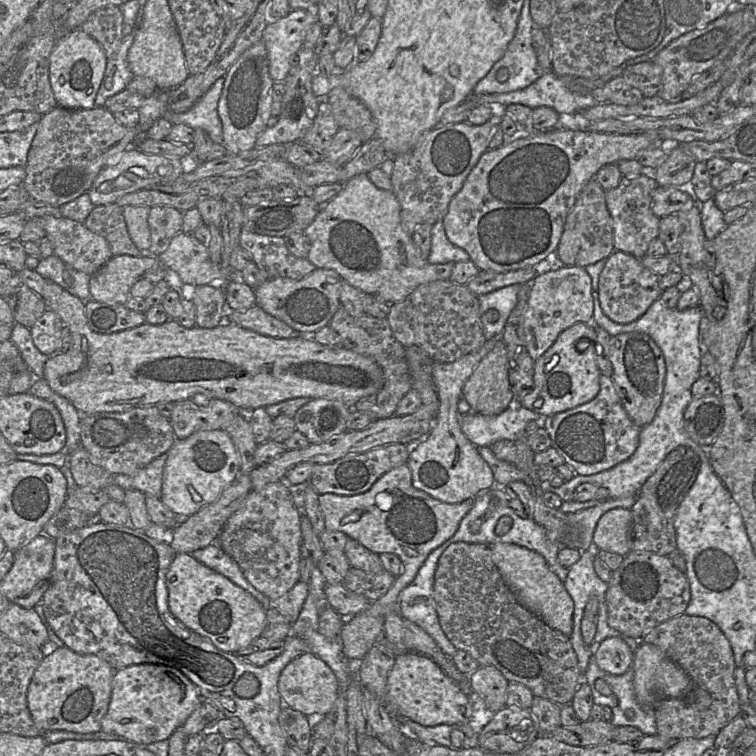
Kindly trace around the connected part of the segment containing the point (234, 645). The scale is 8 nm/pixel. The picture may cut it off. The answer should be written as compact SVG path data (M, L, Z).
M189 553L175 554L166 573L168 606L184 626L207 637L221 651L235 653L261 636L266 610L257 599Z

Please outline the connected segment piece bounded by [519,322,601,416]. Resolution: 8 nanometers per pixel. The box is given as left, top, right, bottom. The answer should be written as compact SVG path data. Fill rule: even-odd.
M579 322L562 331L554 344L535 361L533 390L523 397L519 404L542 415L551 416L594 399L600 390L601 376L594 346L596 339L596 327L592 323ZM580 338L587 338L591 341L591 345L585 351L576 349L576 343ZM555 354L559 356L559 361L551 371L548 371L547 362Z

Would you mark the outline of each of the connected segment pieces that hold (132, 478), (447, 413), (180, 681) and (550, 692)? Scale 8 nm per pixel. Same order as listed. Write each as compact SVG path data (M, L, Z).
M167 452L152 460L134 475L112 474L112 483L124 490L136 489L145 495L159 498Z
M487 339L482 346L454 362L433 364L432 376L439 400L438 414L430 432L411 446L407 465L411 470L413 486L442 502L463 502L495 484L489 464L480 455L477 446L462 432L458 403L465 382L500 339Z
M158 664L130 665L114 673L111 700L101 730L139 745L167 740L201 702L198 689L181 671Z
M467 542L450 544L437 562L433 599L439 624L456 649L469 653L479 666L496 667L508 682L526 686L534 697L549 699L560 706L571 703L583 674L570 637L551 628L517 602L492 561L489 545Z

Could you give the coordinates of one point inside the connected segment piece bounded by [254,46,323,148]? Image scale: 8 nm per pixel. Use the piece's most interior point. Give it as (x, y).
(300, 106)

